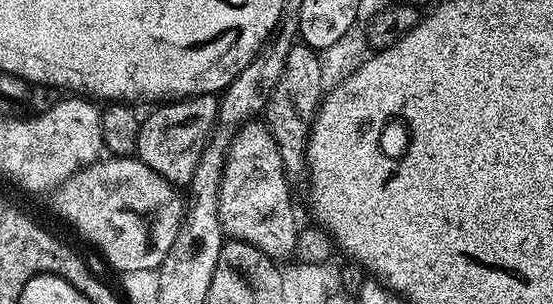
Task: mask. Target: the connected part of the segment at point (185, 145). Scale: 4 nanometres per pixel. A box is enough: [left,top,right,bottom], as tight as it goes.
[135,94,218,187]

